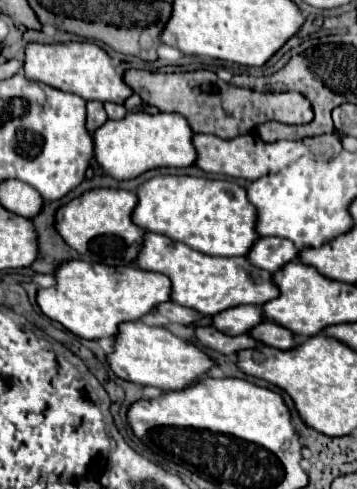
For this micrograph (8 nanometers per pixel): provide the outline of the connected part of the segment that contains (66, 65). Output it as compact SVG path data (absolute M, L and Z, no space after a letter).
M31 42L25 46L25 62L23 72L27 80L45 82L47 86L55 86L63 92L79 94L83 100L99 100L99 102L117 102L123 104L131 90L117 76L111 66L111 58L93 42L67 42L67 44L37 44Z

